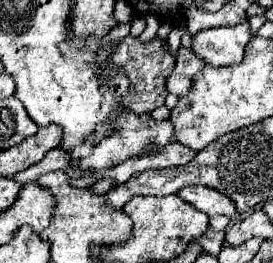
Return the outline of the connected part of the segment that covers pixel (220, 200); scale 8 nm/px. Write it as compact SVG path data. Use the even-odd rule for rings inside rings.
M188 186L188 188L182 188L178 192L178 196L192 204L194 208L202 210L204 214L208 216L216 216L216 214L224 214L224 216L234 216L236 210L234 210L234 202L230 202L230 198L226 198L224 194L218 194L206 186Z

